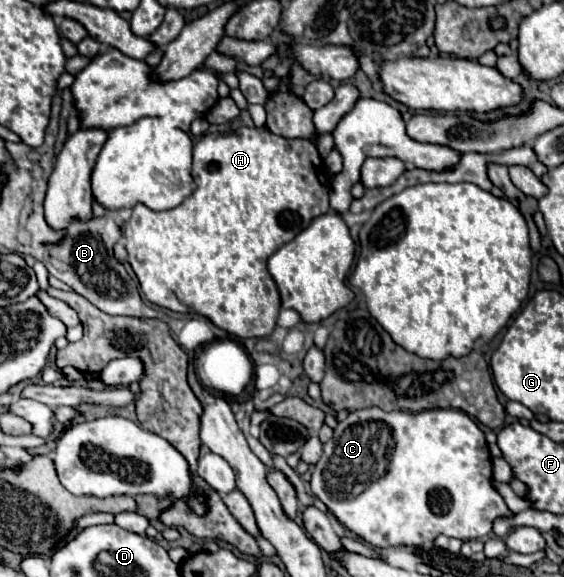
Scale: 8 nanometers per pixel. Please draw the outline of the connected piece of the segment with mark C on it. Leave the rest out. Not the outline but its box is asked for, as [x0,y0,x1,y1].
[311,407,513,547]

